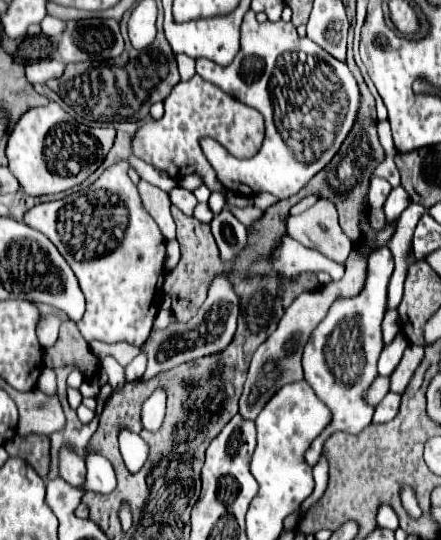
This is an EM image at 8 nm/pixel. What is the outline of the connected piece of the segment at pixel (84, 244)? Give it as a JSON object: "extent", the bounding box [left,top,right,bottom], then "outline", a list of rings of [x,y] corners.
{"extent":[24,164,166,346],"outline":[[[112,164],[94,184],[88,186],[88,190],[74,192],[62,200],[38,204],[24,214],[24,222],[48,236],[66,258],[66,262],[72,266],[86,296],[86,312],[78,322],[78,330],[86,338],[86,342],[128,342],[140,346],[142,340],[148,338],[152,322],[158,314],[158,296],[162,294],[164,280],[162,264],[166,256],[166,240],[154,218],[144,210],[138,188],[128,178],[126,168],[120,164]]]}

